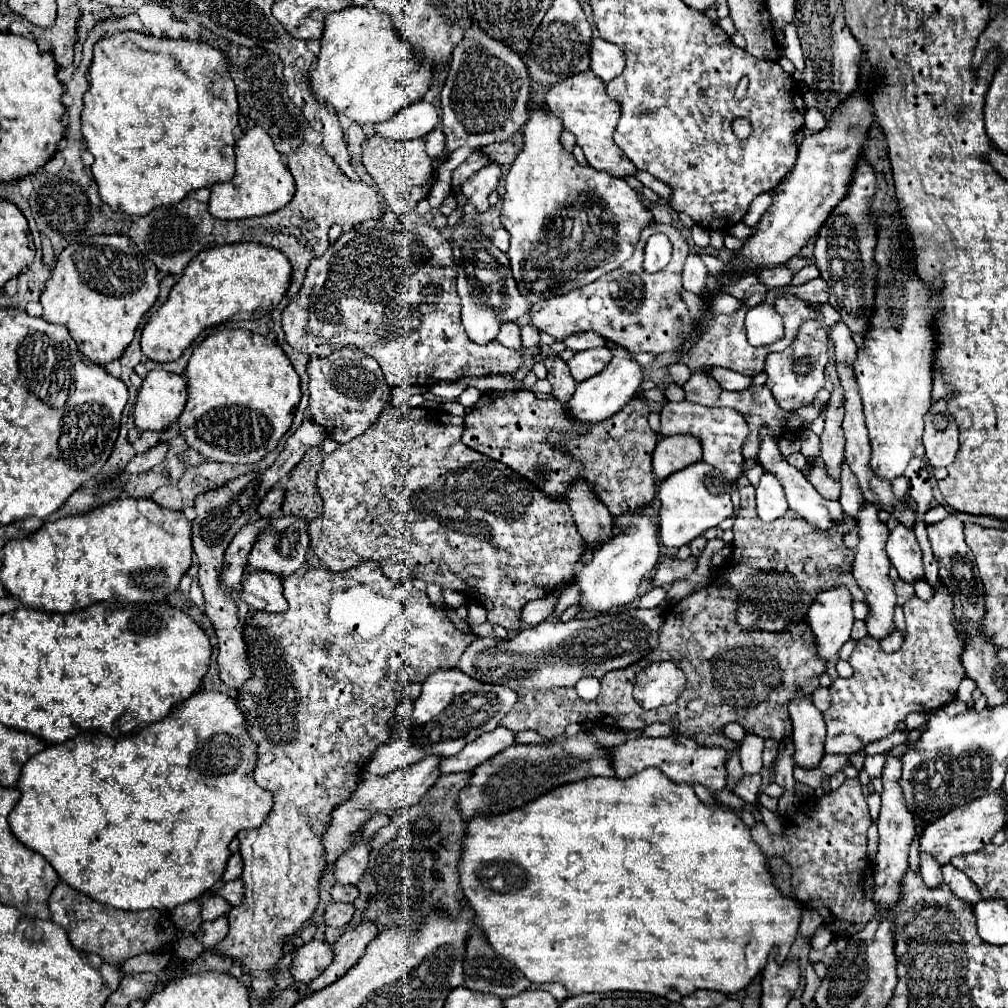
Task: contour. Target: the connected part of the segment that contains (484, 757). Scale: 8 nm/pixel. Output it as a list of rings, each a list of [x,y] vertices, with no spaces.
[[[497,727],[493,733],[483,733],[481,737],[465,745],[465,749],[461,749],[457,755],[441,759],[439,769],[441,773],[473,771],[477,765],[489,761],[489,757],[495,757],[501,749],[507,749],[509,745],[515,745],[515,743],[517,741],[513,731],[505,727]]]

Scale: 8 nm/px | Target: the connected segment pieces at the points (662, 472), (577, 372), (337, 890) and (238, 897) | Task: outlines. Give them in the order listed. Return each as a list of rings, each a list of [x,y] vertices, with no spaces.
[[[671,435],[663,437],[653,451],[653,473],[659,481],[671,473],[701,461],[701,443],[693,435]]]
[[[593,347],[593,349],[575,353],[567,365],[575,381],[585,381],[587,377],[593,377],[595,373],[599,373],[609,363],[609,359],[611,359],[611,353],[607,347]]]
[[[335,885],[331,889],[331,899],[337,901],[337,903],[353,903],[357,899],[357,887],[353,885],[347,885],[347,887],[341,887],[341,885]]]
[[[235,879],[235,881],[229,881],[229,883],[223,883],[217,887],[217,893],[223,895],[233,907],[241,905],[243,903],[243,893],[245,893],[245,885],[241,879]]]

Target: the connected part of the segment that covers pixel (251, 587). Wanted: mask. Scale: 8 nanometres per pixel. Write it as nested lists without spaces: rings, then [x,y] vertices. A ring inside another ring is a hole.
[[[245,571],[243,589],[239,597],[253,609],[263,609],[271,613],[287,611],[287,601],[283,597],[281,577],[263,571]]]

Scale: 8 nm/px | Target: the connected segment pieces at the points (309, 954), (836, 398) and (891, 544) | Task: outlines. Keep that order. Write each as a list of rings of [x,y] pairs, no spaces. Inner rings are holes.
[[[309,941],[305,945],[301,945],[295,951],[293,963],[291,963],[291,979],[295,983],[311,983],[317,975],[321,975],[329,963],[333,961],[333,951],[331,945],[327,945],[325,941]]]
[[[835,385],[831,399],[827,403],[827,415],[825,415],[825,429],[821,433],[821,459],[825,463],[825,471],[829,473],[829,477],[839,479],[841,473],[841,463],[843,463],[843,445],[845,445],[845,437],[843,437],[843,389],[841,385]]]
[[[897,525],[887,541],[887,555],[893,567],[899,571],[903,581],[915,581],[923,577],[923,553],[915,537],[915,529],[907,525]]]

